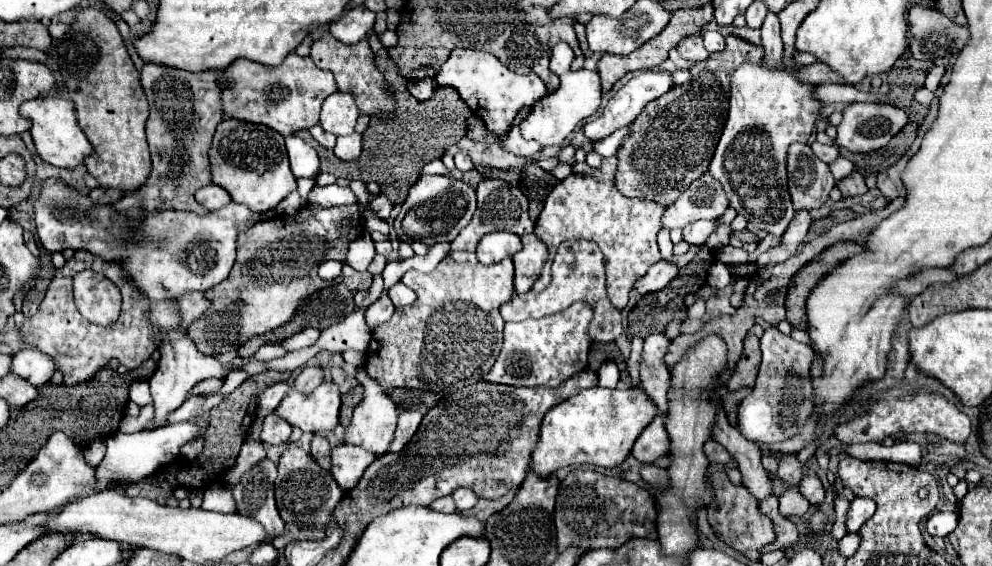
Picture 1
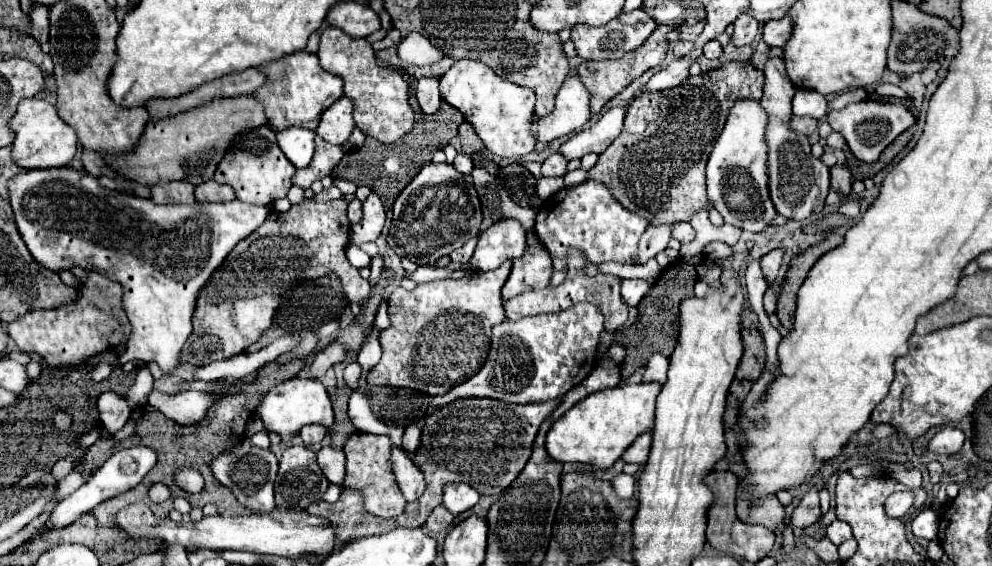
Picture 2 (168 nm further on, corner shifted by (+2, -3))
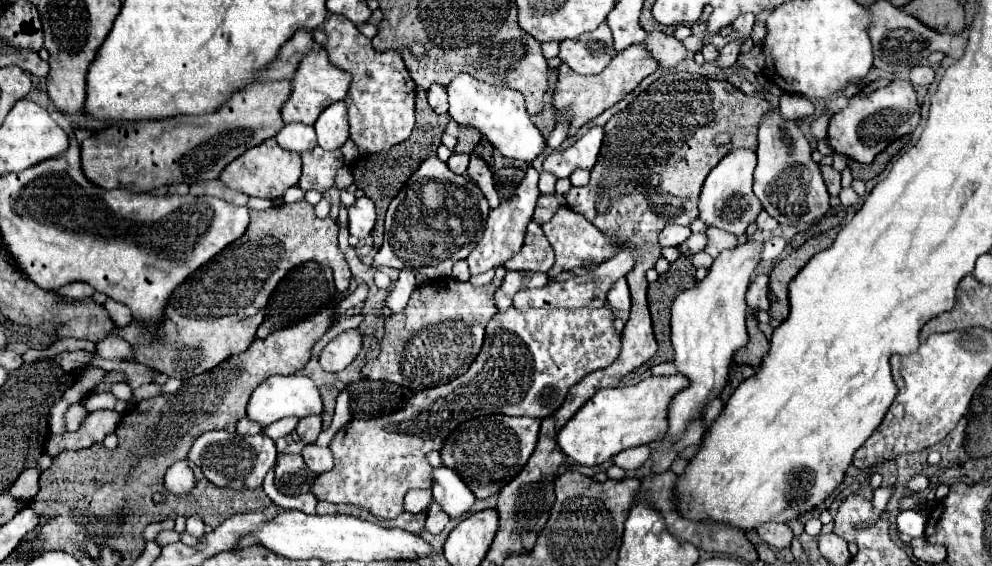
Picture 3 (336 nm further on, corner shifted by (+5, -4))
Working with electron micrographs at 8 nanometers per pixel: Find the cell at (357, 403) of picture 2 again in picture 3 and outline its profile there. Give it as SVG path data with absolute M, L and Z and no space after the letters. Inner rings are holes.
M436 467L436 469L432 469L432 495L434 495L434 501L450 517L460 517L476 501L474 493L448 467Z

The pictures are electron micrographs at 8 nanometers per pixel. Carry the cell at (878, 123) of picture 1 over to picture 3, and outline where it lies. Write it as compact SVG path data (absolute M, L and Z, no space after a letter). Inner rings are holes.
M892 81L886 87L872 91L868 97L852 97L848 107L838 111L830 119L828 143L836 153L842 153L858 163L872 163L874 157L884 151L894 139L908 135L920 121L920 105L910 81Z

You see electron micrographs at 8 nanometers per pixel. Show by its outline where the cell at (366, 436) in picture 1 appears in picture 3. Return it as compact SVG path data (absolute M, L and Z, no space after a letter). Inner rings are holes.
M410 489L404 497L404 509L408 513L420 513L432 503L430 489Z

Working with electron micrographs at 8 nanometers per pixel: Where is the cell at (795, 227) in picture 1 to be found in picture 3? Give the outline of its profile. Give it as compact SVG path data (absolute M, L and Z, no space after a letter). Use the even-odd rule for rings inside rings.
M758 275L746 293L746 303L752 309L768 309L768 275Z

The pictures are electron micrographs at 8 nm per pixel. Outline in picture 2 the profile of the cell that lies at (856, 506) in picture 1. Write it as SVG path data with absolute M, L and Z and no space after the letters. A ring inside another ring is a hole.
M835 520L835 522L827 528L825 536L827 536L835 546L839 546L839 544L843 544L845 540L849 540L853 534L851 534L851 526L847 526L847 522Z

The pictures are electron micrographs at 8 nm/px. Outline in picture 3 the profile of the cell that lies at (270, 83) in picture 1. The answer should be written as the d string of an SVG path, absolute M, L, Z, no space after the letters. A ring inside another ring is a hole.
M312 45L312 49L302 57L302 61L298 63L298 69L294 71L294 77L292 77L292 91L282 107L282 121L284 123L304 123L304 125L314 125L318 115L332 103L336 101L342 101L346 97L346 91L350 87L350 81L352 77L342 71L342 69L336 69L328 63L326 59L326 51L322 45Z

